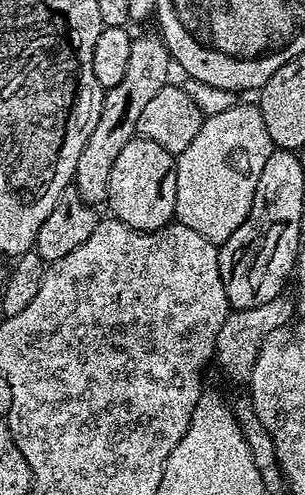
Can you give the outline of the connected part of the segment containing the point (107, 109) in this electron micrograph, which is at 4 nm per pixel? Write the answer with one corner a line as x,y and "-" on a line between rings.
159,32
136,33
130,43
130,64
126,66
126,76
118,87
107,90
102,103
102,115
98,115
98,124
90,131
90,139
86,139
86,147
82,147
82,155
78,155
78,167
74,178
74,188
82,195
84,202
96,207
107,202
110,191
110,170
118,160
122,147
137,136
136,124
142,110
150,104
150,98
158,95
164,85
169,84
168,65
170,58
168,48
164,46
164,38

